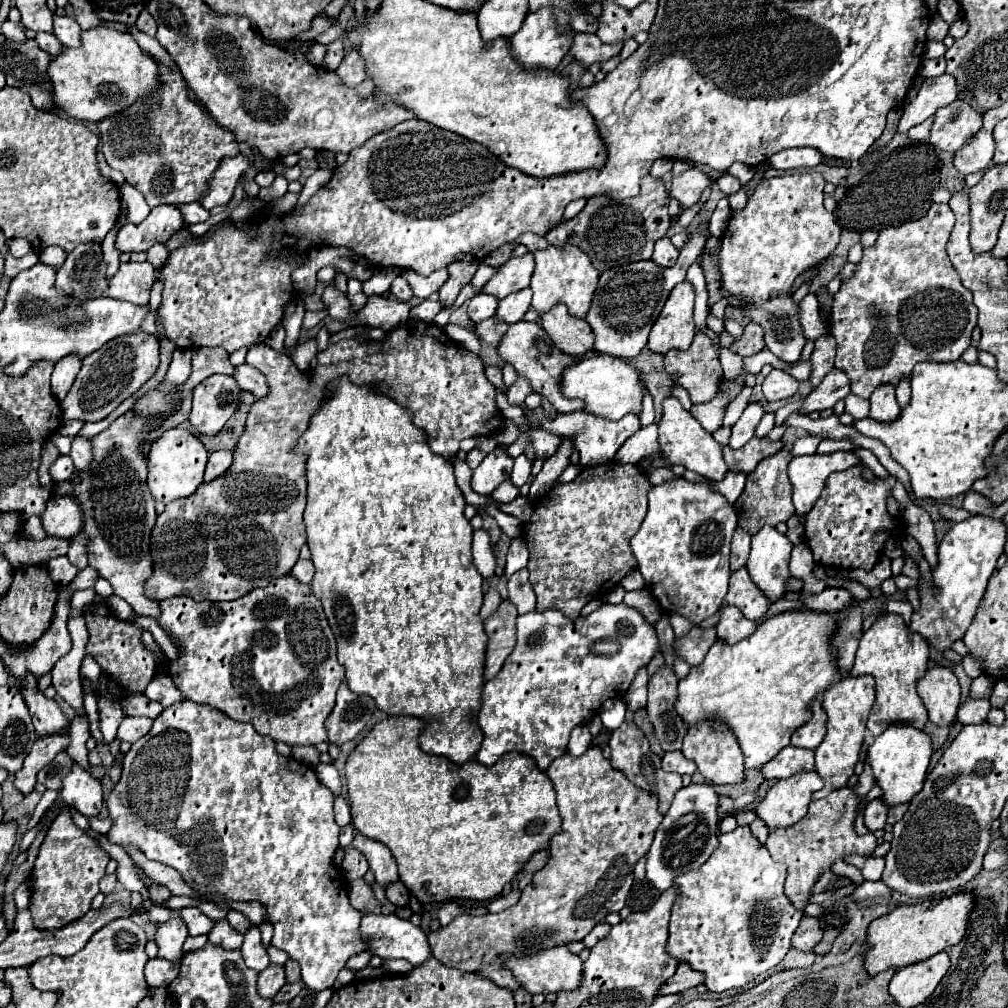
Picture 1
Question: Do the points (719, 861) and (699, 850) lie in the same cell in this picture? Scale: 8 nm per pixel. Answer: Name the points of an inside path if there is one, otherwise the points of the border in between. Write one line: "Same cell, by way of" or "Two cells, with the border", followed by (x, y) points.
Two cells, with the border (674, 886), (674, 880), (677, 877), (689, 871), (697, 870), (711, 857), (717, 850), (720, 833)

